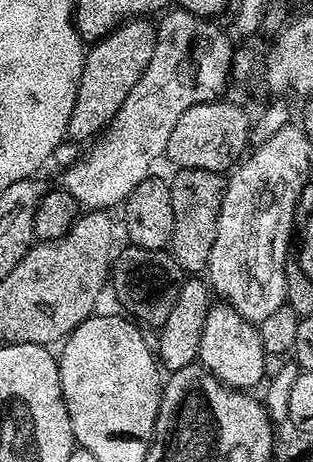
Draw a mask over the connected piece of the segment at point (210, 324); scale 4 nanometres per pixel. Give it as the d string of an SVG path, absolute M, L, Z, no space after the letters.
M211 304L208 315L204 319L204 335L200 335L198 352L200 364L229 389L250 391L253 390L253 385L263 384L267 376L266 360L268 354L258 334L258 325L252 321L245 321L231 305Z

